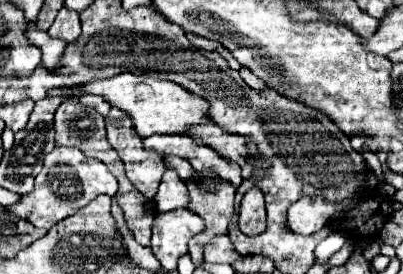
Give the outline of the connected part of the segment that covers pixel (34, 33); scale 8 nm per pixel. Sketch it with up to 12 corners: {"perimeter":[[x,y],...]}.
{"perimeter":[[27,23],[25,37],[41,49],[43,67],[57,73],[67,43]]}

